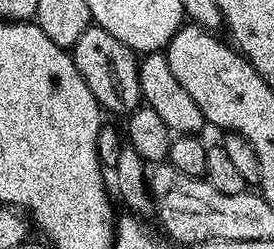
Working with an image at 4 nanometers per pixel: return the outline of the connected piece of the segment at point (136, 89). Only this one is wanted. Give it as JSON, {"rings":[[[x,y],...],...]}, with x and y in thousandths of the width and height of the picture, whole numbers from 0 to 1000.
{"rings":[[[328,100],[277,161],[263,189],[263,229],[277,273],[299,297],[299,313],[321,337],[336,386],[350,386],[361,426],[376,446],[467,466],[504,438],[518,410],[518,305],[504,289],[507,237],[493,205],[471,201],[409,129],[380,129],[380,112]]]}

